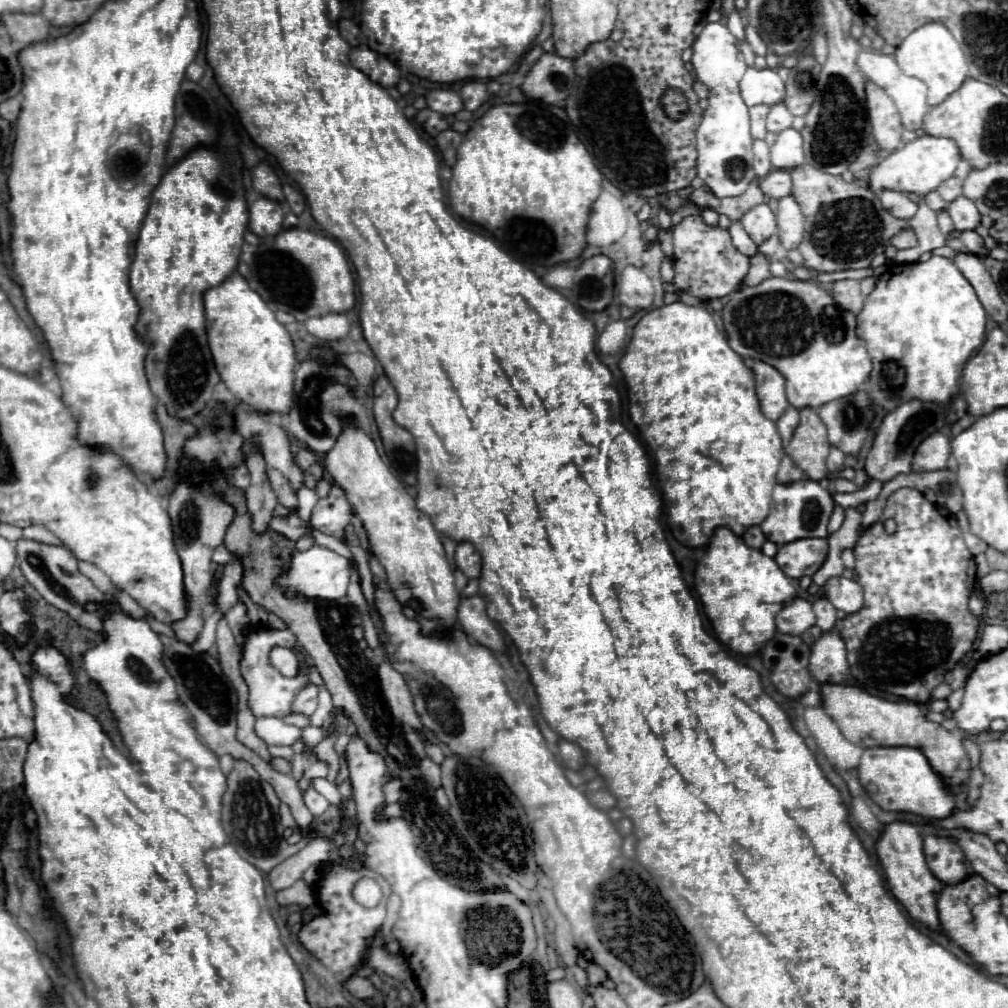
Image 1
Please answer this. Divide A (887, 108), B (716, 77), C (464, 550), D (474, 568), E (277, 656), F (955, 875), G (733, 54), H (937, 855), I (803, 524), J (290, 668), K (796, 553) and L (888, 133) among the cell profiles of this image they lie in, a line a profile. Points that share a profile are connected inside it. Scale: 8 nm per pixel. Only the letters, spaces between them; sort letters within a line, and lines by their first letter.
A L
B G
C D
E J
F H
I
K

